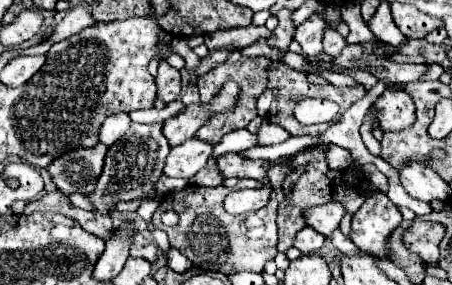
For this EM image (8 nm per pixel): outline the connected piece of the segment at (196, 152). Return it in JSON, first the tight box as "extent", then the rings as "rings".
{"extent":[164,138,214,180],"rings":[[[190,138],[184,144],[170,150],[170,154],[166,158],[164,174],[190,180],[200,168],[206,166],[212,152],[214,152],[214,142]]]}

